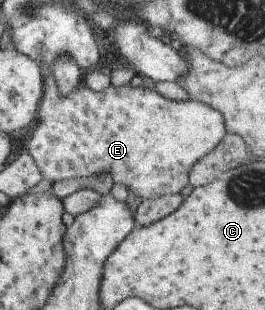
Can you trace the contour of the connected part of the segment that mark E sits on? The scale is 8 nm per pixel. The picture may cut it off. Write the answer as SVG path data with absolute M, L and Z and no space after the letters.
M48 64L39 65L43 86L33 131L26 149L40 172L41 179L64 181L84 179L94 175L110 175L113 183L121 183L129 193L142 200L162 194L175 194L187 184L190 168L208 152L226 133L220 112L196 100L170 101L154 88L131 87L129 83L119 87L109 84L101 91L93 91L83 82L74 85L67 94L59 94Z

